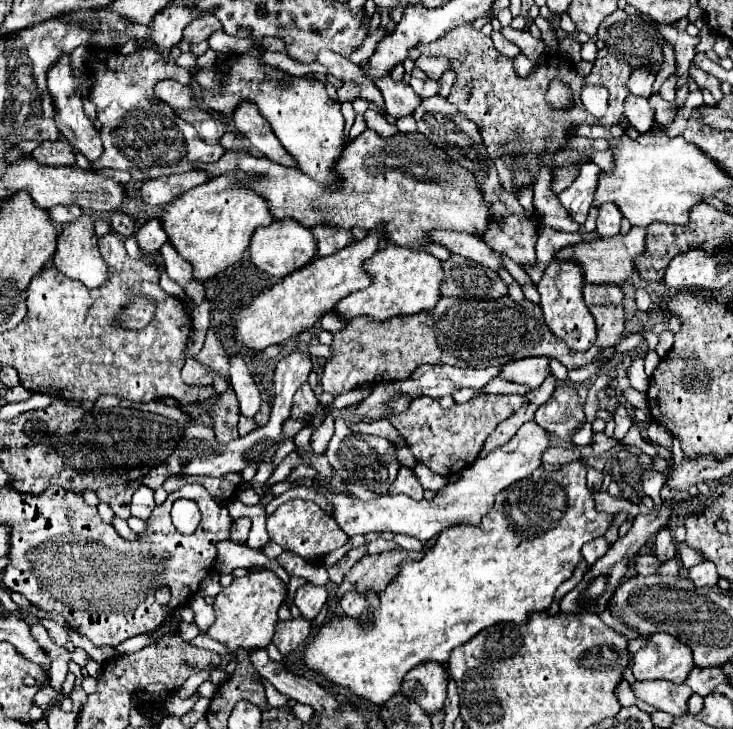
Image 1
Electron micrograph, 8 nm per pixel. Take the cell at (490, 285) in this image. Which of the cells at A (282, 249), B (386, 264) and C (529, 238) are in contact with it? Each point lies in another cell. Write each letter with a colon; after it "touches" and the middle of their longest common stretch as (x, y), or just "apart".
A: apart
B: touches (443, 279)
C: apart

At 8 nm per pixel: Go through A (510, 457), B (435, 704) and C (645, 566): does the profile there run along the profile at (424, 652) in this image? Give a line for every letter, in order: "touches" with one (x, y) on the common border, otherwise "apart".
A: touches (493, 504)
B: touches (415, 667)
C: apart

